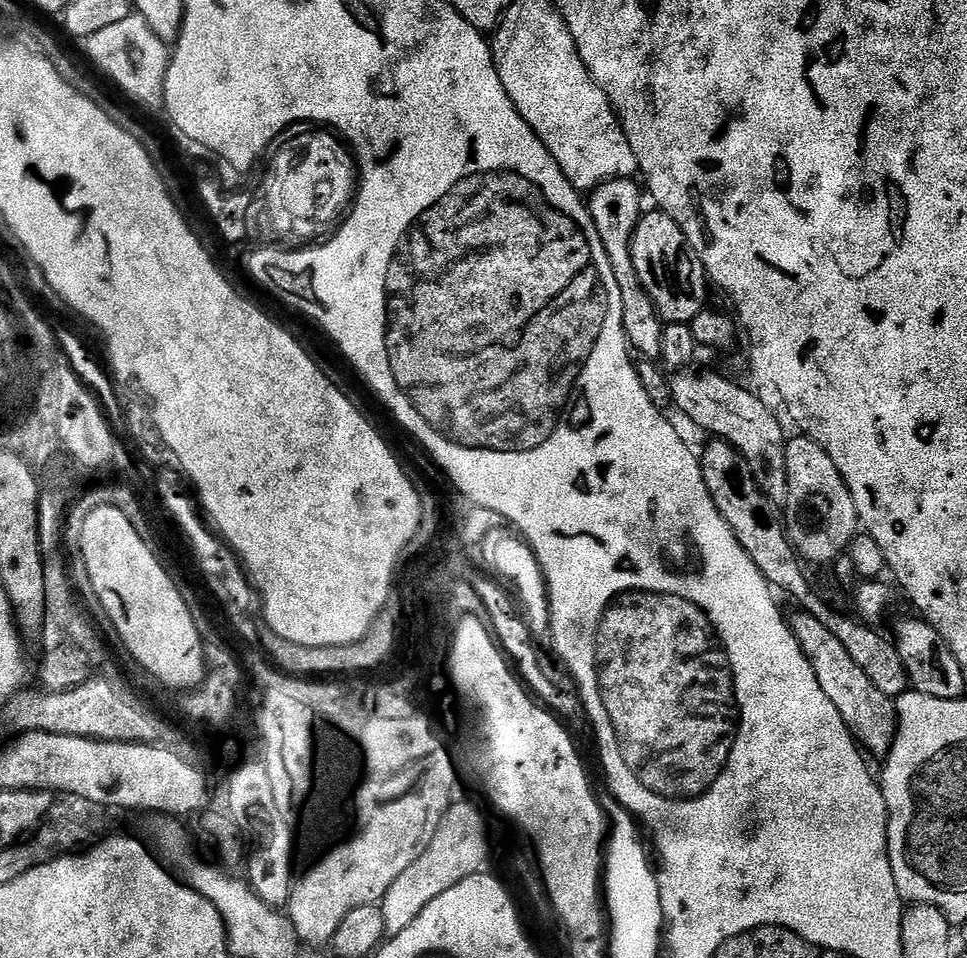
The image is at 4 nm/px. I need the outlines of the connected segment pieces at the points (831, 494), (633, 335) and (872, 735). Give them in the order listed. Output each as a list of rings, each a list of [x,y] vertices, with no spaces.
[[[796,434],[784,445],[786,458],[786,489],[782,520],[786,525],[788,540],[801,560],[812,564],[832,566],[840,555],[847,553],[852,540],[861,527],[854,498],[838,474],[838,466],[830,462],[830,454],[818,446],[807,434]]]
[[[629,178],[626,180],[608,180],[605,184],[599,184],[598,187],[592,189],[587,197],[586,207],[592,213],[592,221],[596,223],[596,229],[602,238],[602,246],[606,250],[606,258],[610,258],[610,266],[614,270],[614,278],[618,278],[618,290],[622,290],[624,329],[628,335],[631,347],[637,353],[640,351],[639,355],[641,357],[656,358],[660,356],[660,339],[663,336],[665,325],[662,323],[660,315],[656,312],[654,302],[646,294],[646,290],[634,270],[634,262],[632,261],[632,235],[642,215],[642,207],[640,208],[640,192],[642,196],[642,188],[639,183],[636,185],[636,182],[635,179]]]
[[[803,610],[797,613],[796,617],[791,617],[790,627],[814,670],[814,678],[818,678],[818,686],[822,686],[826,698],[834,702],[838,714],[842,714],[842,722],[846,722],[861,749],[869,757],[886,757],[896,734],[897,716],[893,697],[882,694],[882,690],[878,690],[878,686],[874,686],[874,682],[862,674],[854,658],[846,654],[842,642],[838,642],[838,638],[834,638],[834,634],[830,634],[830,630],[818,622],[818,618]]]

